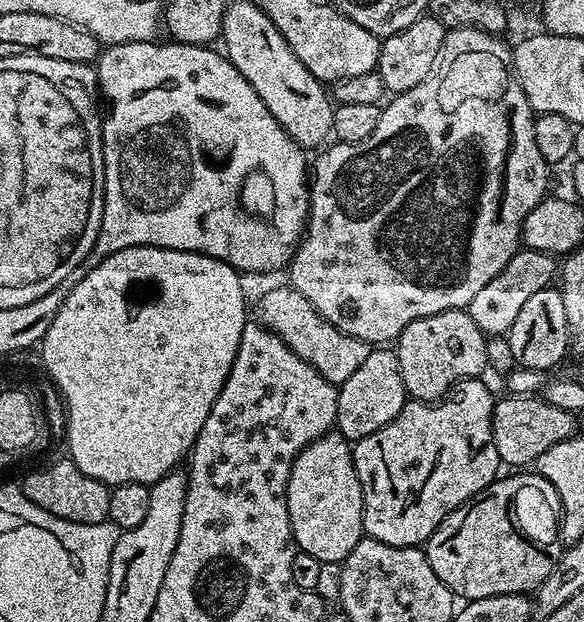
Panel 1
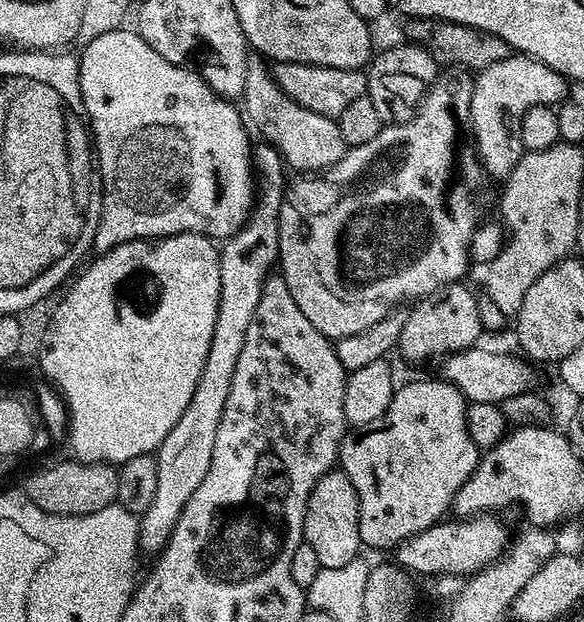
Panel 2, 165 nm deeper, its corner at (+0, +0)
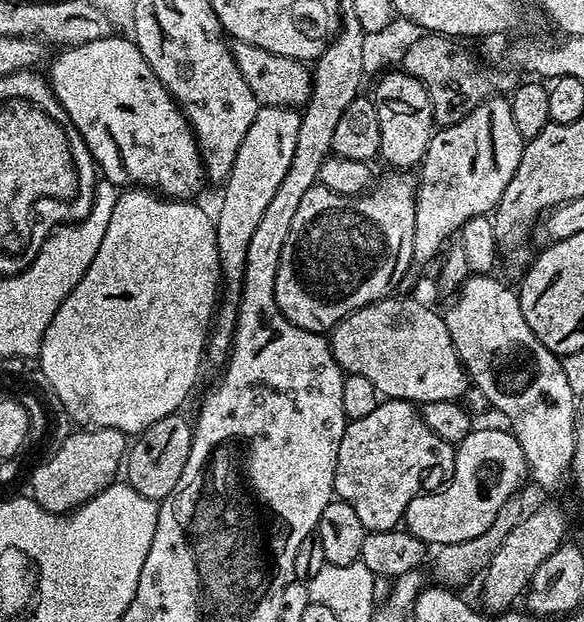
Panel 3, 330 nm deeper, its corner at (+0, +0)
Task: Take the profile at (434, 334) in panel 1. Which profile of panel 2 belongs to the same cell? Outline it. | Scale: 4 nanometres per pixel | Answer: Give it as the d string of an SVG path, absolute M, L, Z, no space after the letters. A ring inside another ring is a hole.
M464 282L447 284L411 305L398 345L398 352L410 363L424 364L427 360L436 359L439 361L453 356L455 352L473 347L479 341L476 339L482 336L484 328L479 321L477 293L471 292L466 285Z

